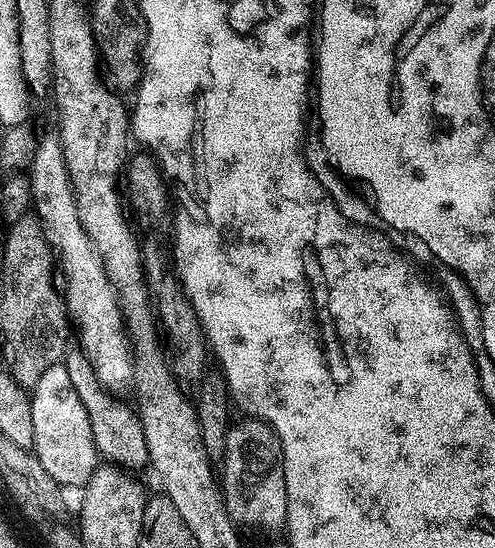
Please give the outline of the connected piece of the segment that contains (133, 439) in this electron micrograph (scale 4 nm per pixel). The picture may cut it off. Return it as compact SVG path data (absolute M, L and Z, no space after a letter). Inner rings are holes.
M68 348L63 354L62 365L65 371L69 371L69 383L73 383L73 391L77 391L77 396L81 398L81 403L85 406L85 415L89 415L89 427L93 427L93 443L99 448L102 458L108 462L116 463L129 471L139 471L142 465L148 464L147 448L145 447L144 431L139 422L139 414L130 404L126 405L119 397L114 397L112 390L103 385L101 379L97 377L93 367L82 348Z

